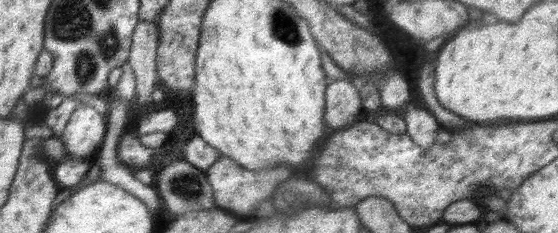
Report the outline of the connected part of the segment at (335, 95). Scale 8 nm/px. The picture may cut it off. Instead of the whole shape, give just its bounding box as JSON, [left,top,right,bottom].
[324,79,363,129]

